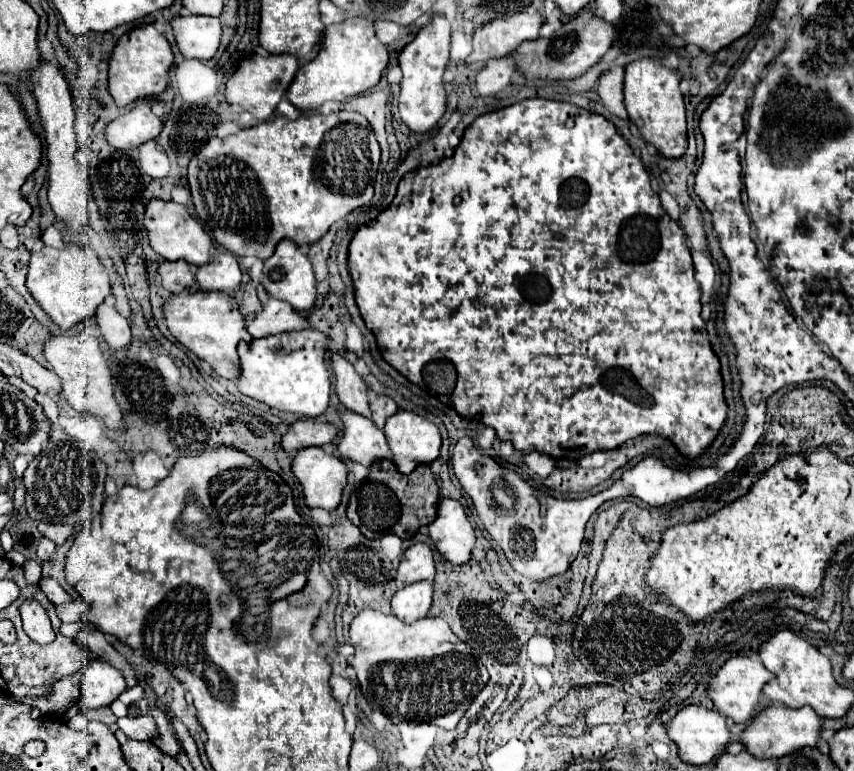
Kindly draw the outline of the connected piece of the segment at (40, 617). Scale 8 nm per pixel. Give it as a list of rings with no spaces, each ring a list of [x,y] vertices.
[[[26,599],[20,605],[20,615],[22,615],[22,627],[34,643],[50,643],[54,639],[48,613],[36,599]]]

